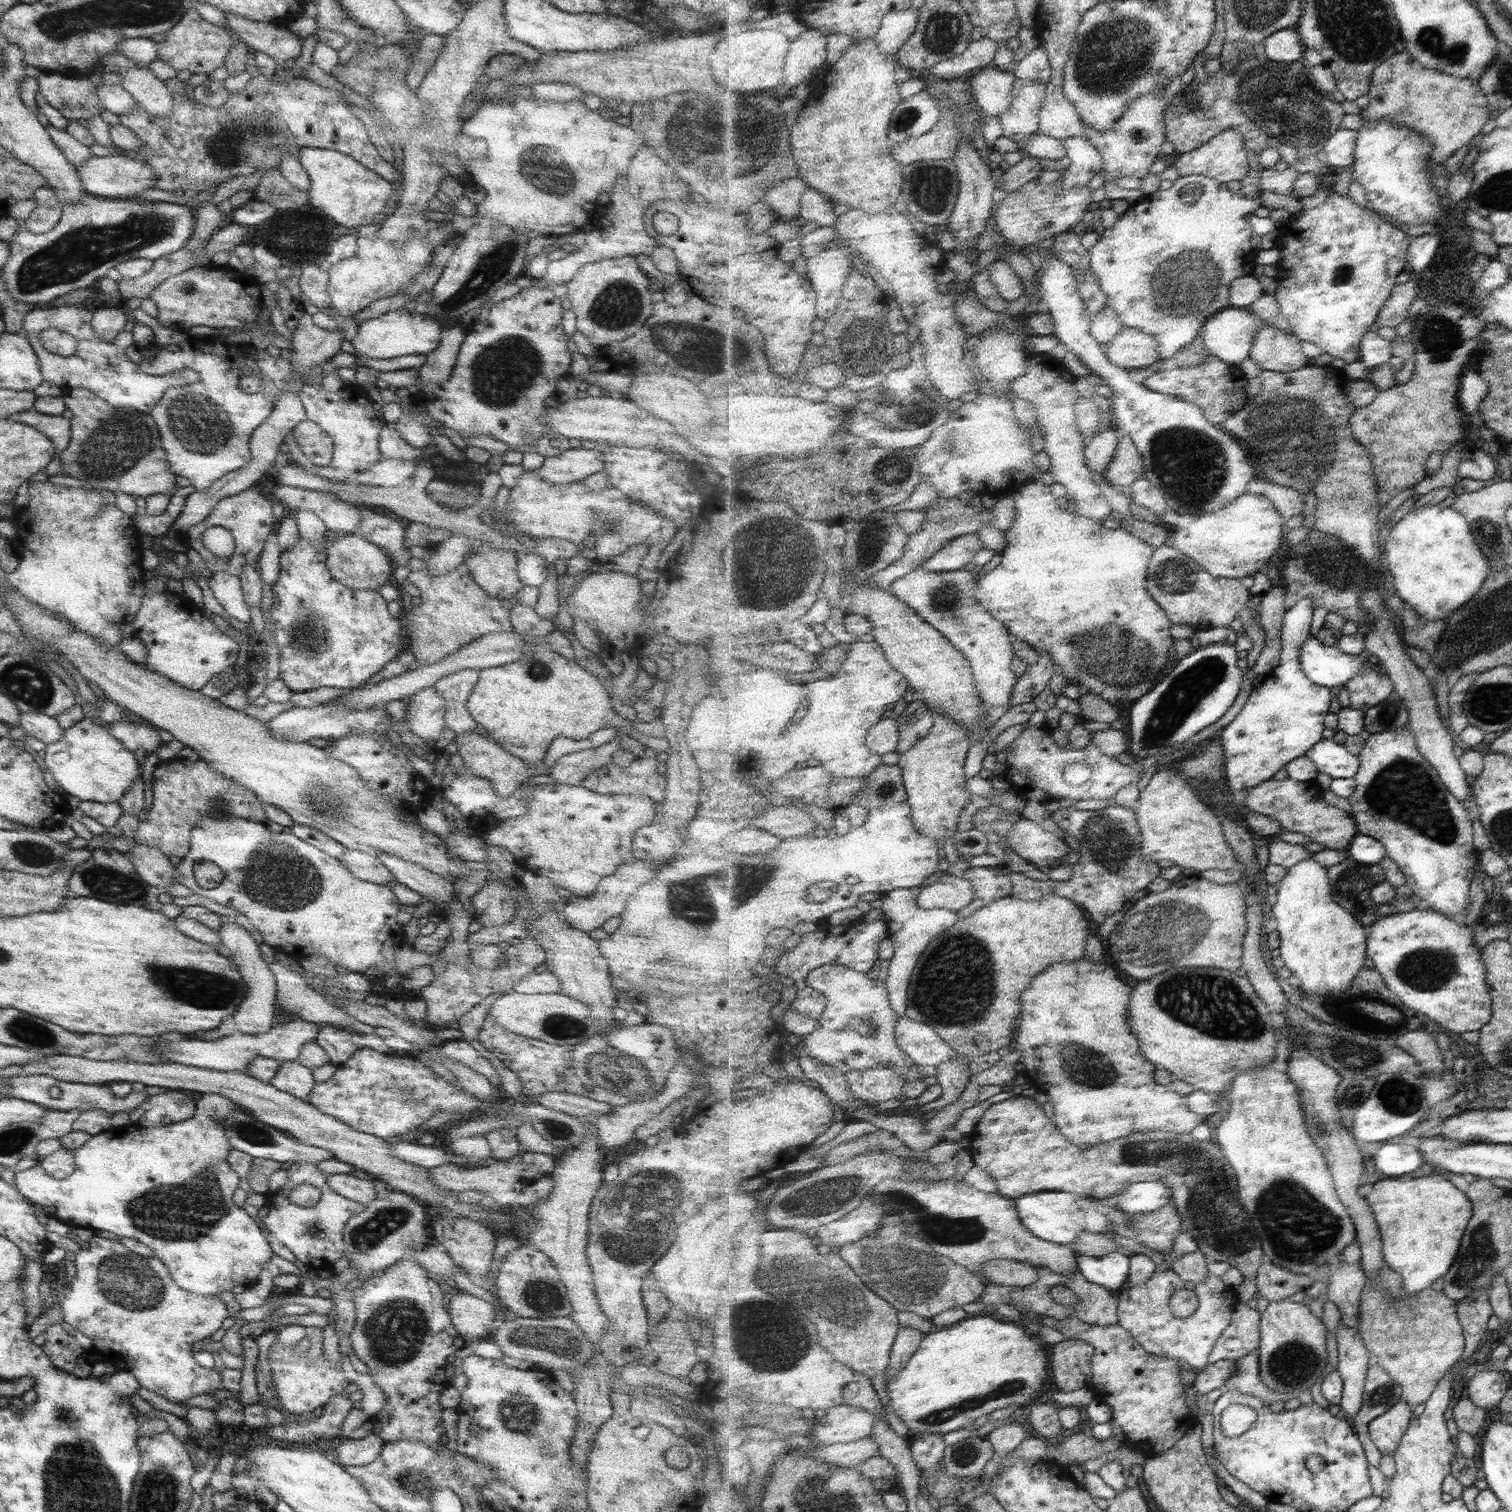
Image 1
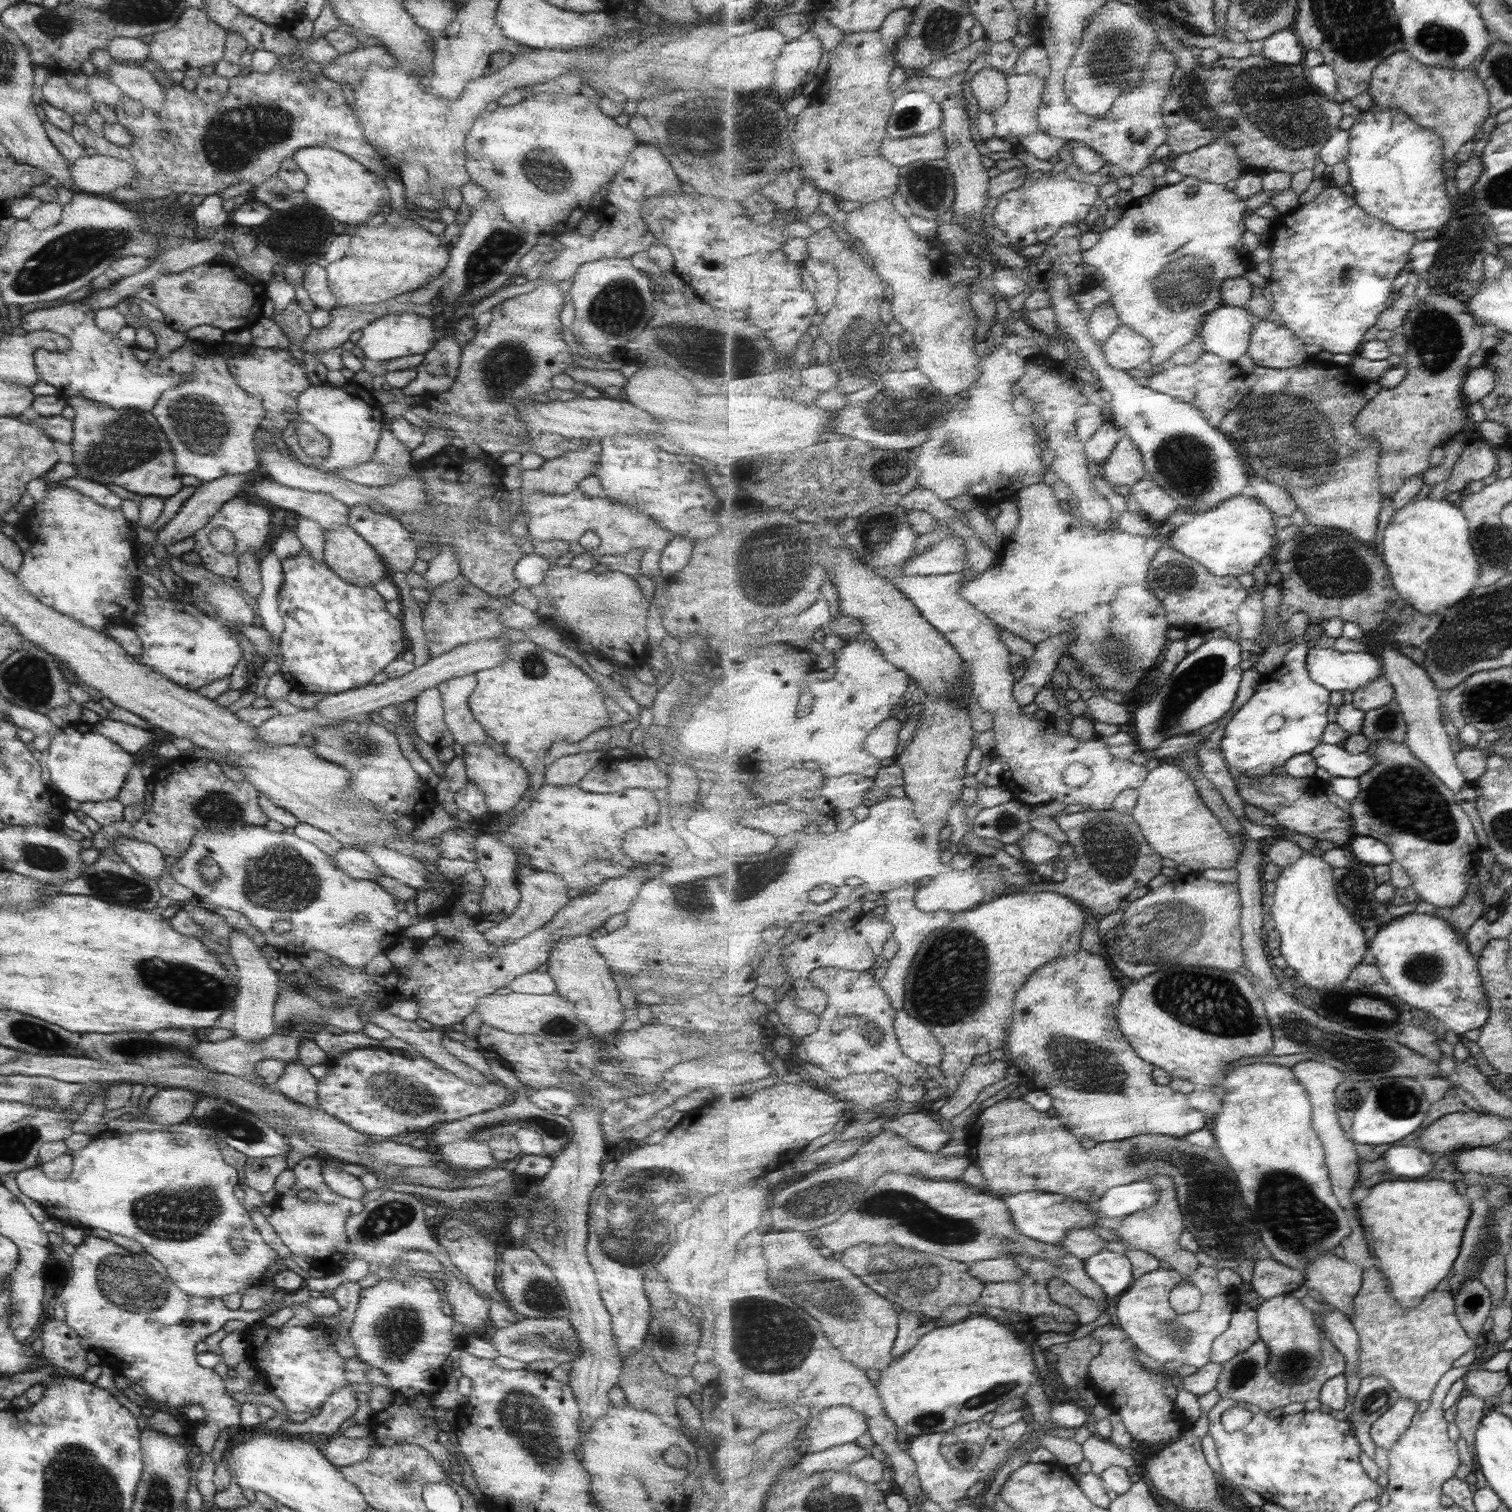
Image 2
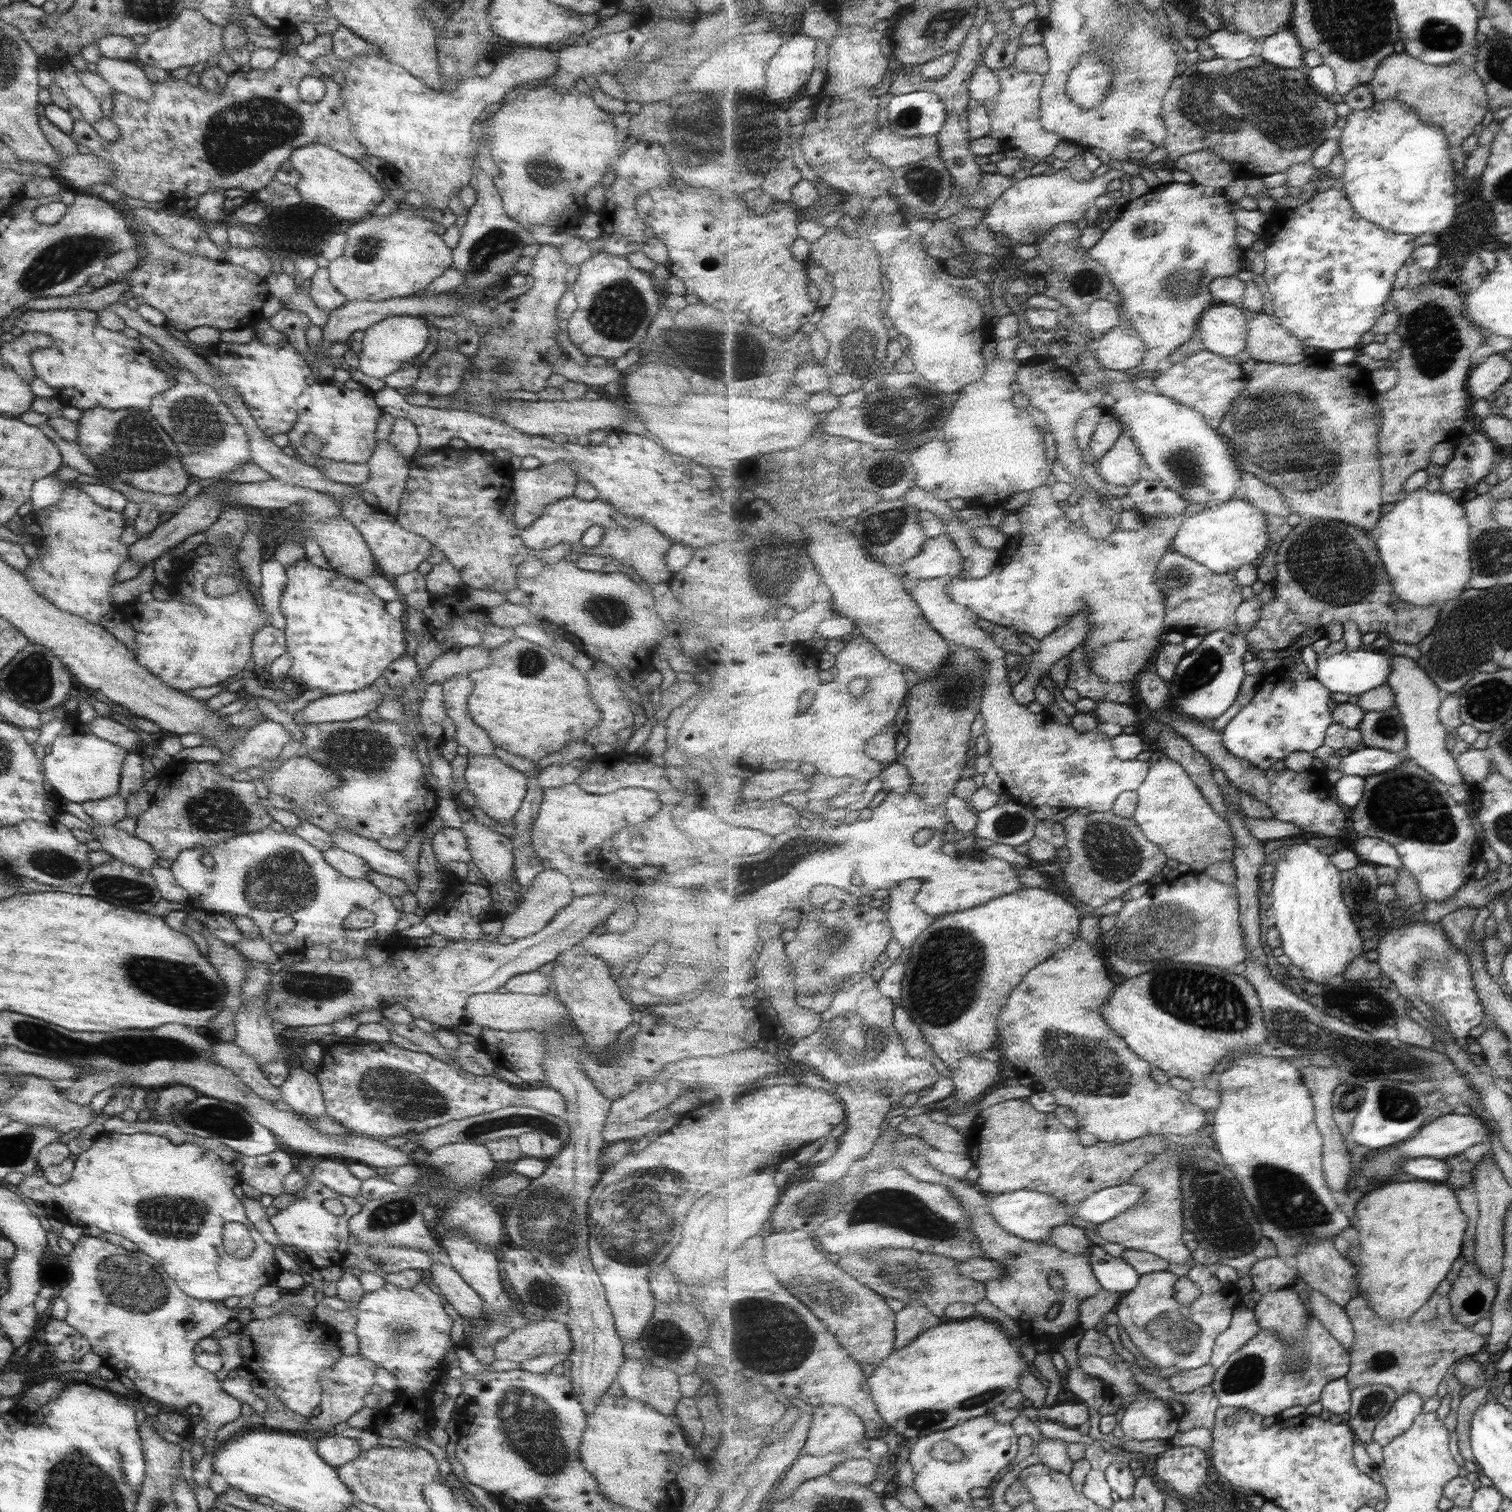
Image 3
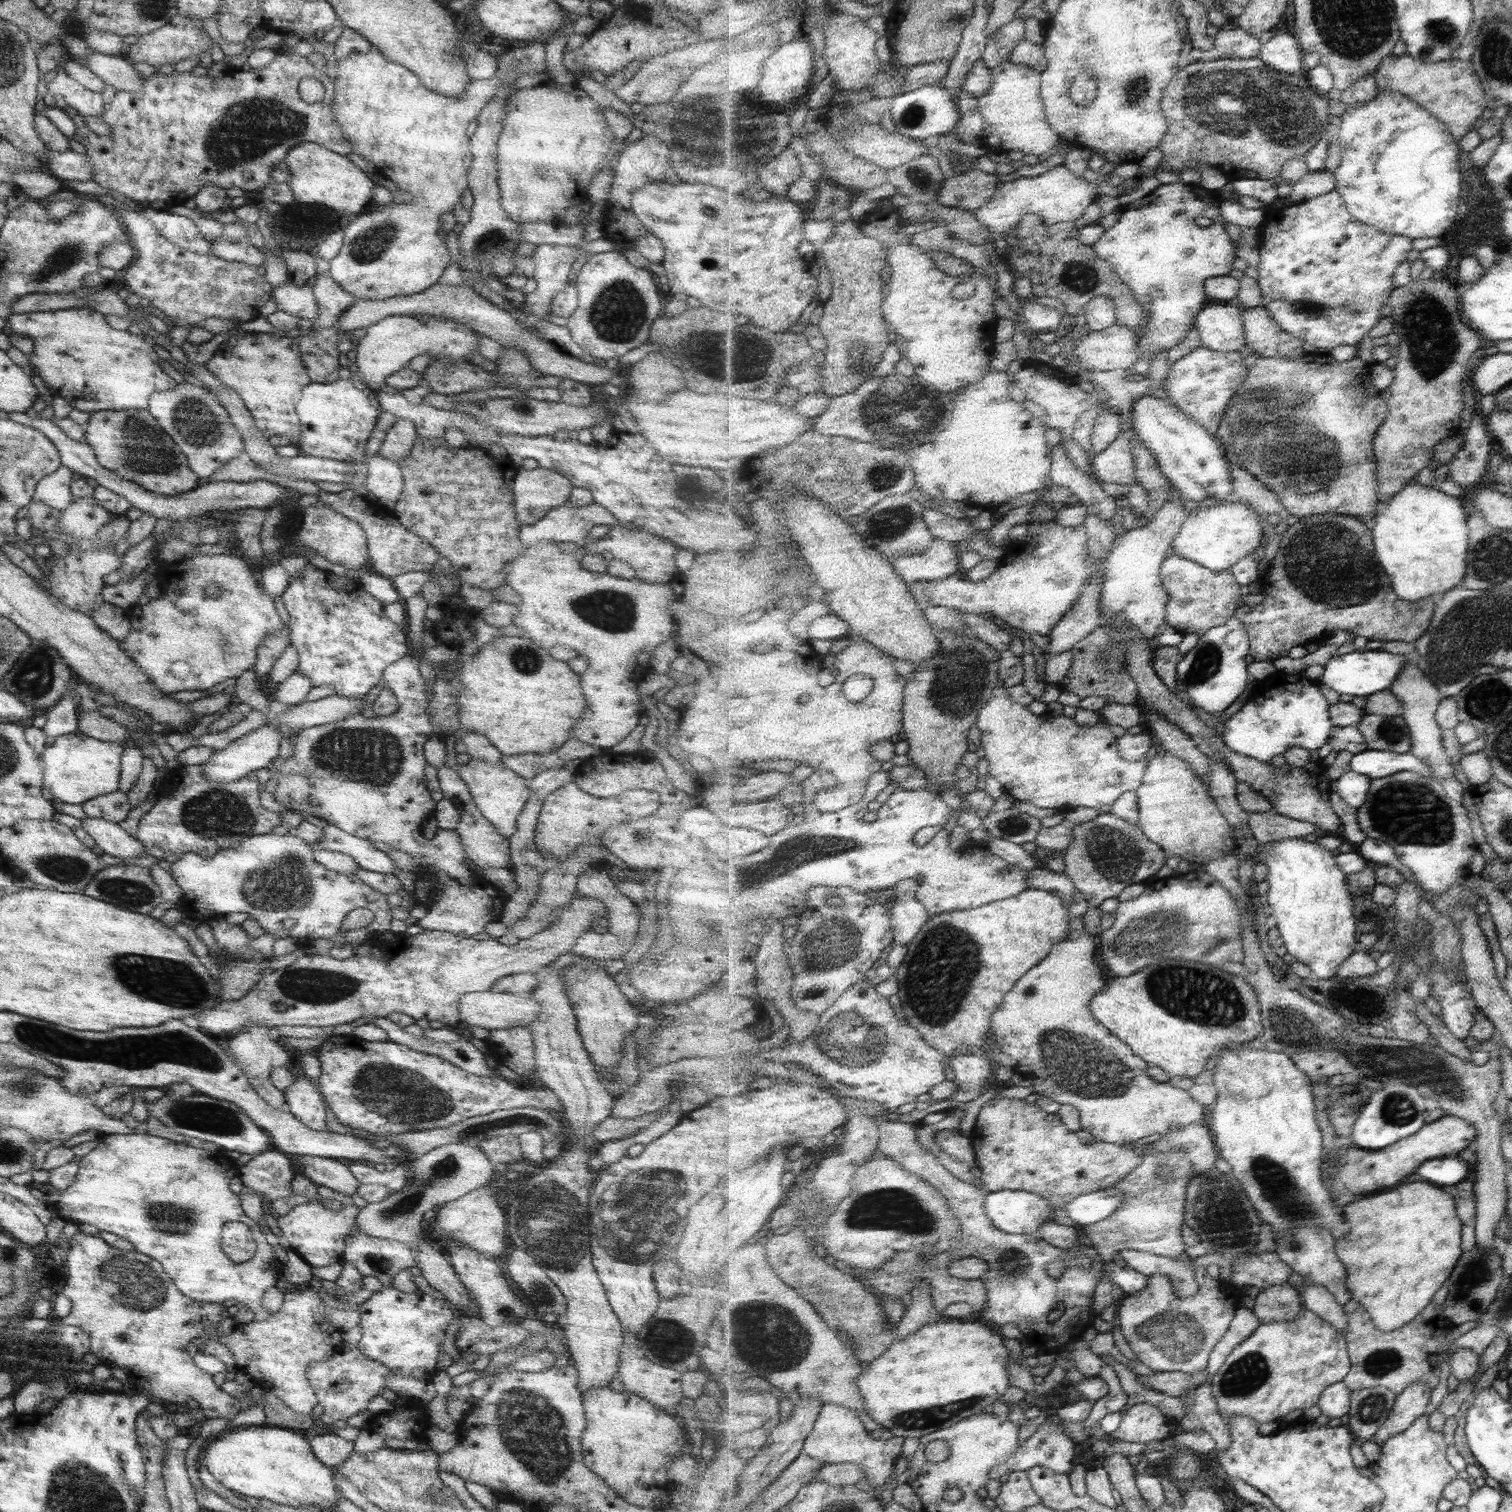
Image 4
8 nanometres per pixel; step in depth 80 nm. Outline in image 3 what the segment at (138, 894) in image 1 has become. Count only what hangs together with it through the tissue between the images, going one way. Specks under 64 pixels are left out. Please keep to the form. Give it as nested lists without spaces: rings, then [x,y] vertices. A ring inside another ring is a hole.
[[[113,858],[99,866],[91,866],[86,879],[79,885],[79,894],[93,896],[115,907],[141,913],[152,912],[153,906],[160,900],[159,891],[147,870],[127,866]]]

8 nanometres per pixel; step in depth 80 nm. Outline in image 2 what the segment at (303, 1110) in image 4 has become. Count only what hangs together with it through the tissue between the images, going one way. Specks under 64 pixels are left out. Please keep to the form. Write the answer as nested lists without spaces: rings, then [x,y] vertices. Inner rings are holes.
[[[286,1063],[282,1075],[274,1082],[272,1088],[288,1100],[297,1104],[317,1109],[315,1079],[307,1068],[301,1064]]]

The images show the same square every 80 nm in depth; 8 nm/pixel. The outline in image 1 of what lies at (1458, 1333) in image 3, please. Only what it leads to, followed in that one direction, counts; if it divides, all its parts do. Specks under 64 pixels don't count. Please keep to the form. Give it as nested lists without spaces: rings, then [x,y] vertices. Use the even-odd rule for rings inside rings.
[[[1387,1267],[1367,1285],[1361,1294],[1359,1332],[1370,1354],[1370,1368],[1381,1367],[1403,1388],[1402,1400],[1416,1406],[1427,1402],[1447,1370],[1463,1359],[1466,1349],[1464,1327],[1460,1322],[1456,1303],[1445,1292],[1423,1290],[1407,1294],[1405,1280]]]

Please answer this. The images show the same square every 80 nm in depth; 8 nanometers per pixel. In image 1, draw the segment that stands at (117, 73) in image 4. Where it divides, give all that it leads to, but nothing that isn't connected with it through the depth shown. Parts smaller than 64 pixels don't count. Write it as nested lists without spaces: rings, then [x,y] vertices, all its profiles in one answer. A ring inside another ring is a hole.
[[[146,66],[131,67],[119,75],[119,86],[131,96],[136,106],[151,116],[166,116],[172,107],[172,95],[163,80],[158,80]]]

